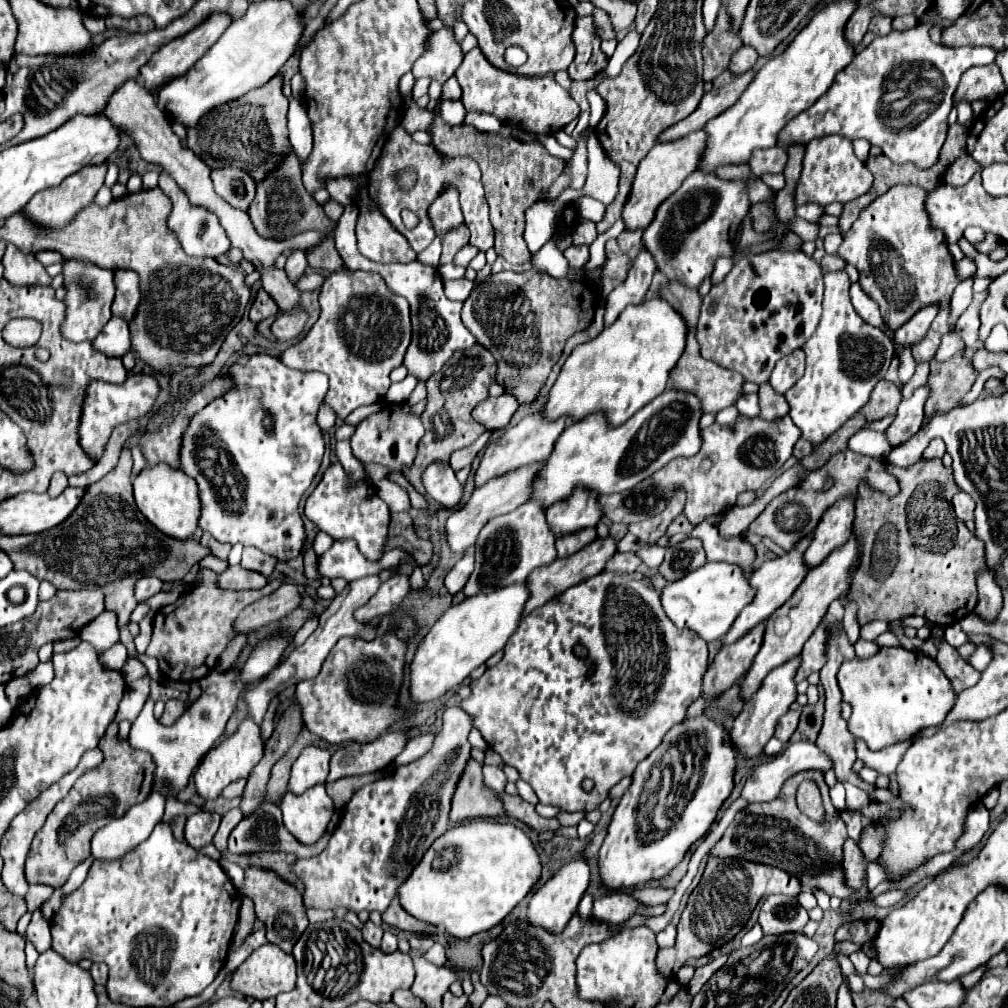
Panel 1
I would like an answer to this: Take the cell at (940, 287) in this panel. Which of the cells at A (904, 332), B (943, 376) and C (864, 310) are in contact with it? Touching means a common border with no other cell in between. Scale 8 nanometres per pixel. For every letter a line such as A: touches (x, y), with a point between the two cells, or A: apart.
A: touches (916, 312)
B: apart
C: touches (878, 307)

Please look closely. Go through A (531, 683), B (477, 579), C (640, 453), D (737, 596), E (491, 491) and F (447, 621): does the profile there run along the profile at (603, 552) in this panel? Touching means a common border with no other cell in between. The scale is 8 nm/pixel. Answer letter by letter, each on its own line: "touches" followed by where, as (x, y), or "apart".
A: touches (561, 593)
B: touches (539, 567)
C: apart
D: apart
E: apart
F: touches (526, 599)

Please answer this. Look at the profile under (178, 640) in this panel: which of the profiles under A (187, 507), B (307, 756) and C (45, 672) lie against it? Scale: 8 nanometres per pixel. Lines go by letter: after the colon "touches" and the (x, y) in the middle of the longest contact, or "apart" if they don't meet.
A: apart
B: apart
C: apart

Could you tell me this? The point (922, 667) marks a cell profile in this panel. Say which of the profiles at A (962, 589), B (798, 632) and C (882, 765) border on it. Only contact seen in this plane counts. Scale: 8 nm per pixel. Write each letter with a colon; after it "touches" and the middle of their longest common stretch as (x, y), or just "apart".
A: apart
B: apart
C: touches (894, 742)

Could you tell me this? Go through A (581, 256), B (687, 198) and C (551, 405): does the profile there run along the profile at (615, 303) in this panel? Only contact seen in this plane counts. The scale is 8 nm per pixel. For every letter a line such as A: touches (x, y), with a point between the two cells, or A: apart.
A: apart
B: touches (651, 256)
C: touches (622, 311)

